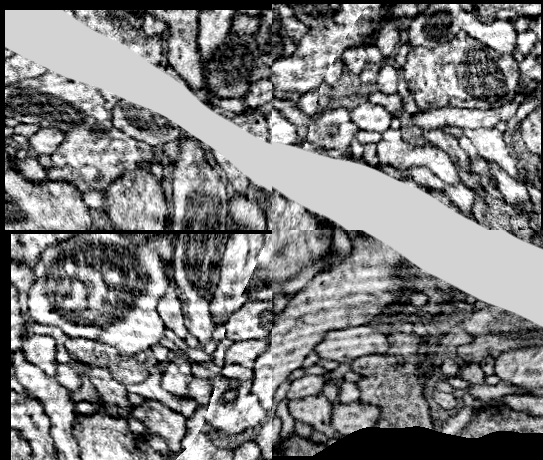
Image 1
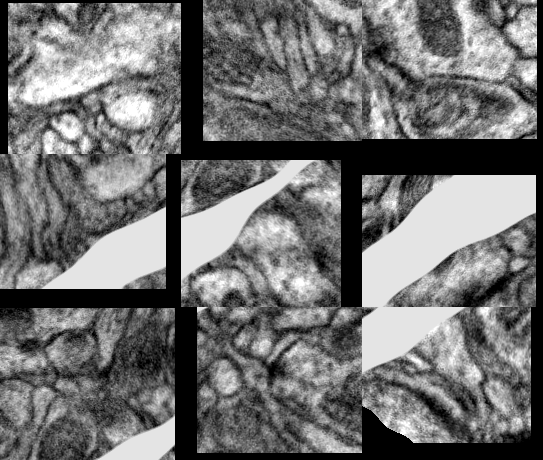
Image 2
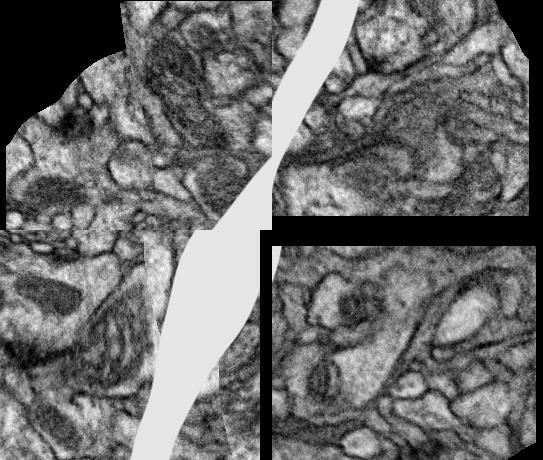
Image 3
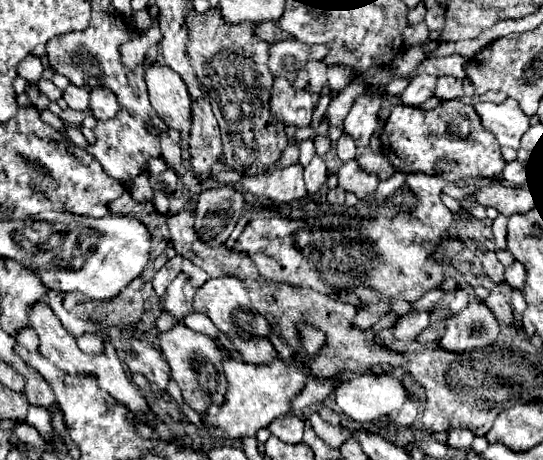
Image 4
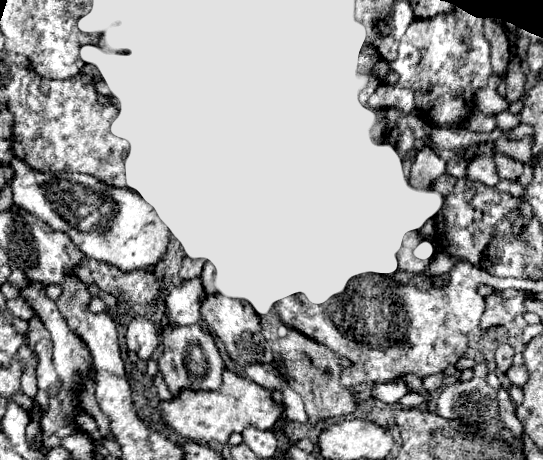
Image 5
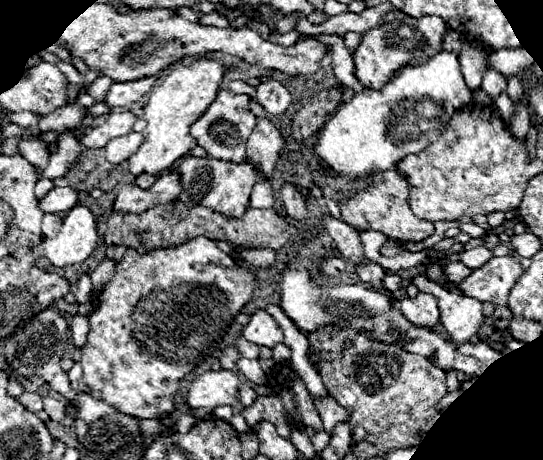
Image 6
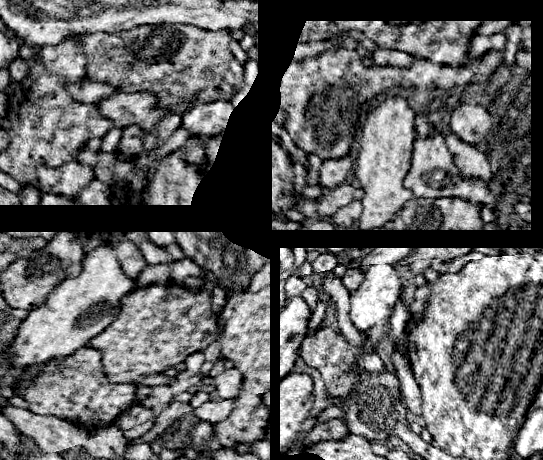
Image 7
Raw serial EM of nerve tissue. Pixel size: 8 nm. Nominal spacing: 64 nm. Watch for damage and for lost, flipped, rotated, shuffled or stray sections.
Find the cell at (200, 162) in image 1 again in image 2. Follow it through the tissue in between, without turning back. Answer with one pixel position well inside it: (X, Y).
(229, 167)

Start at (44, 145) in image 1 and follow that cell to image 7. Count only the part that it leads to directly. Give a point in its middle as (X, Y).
(201, 435)

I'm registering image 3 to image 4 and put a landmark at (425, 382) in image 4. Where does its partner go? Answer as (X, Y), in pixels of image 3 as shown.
(511, 267)

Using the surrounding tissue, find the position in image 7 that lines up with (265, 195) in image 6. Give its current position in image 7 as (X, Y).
(495, 209)

